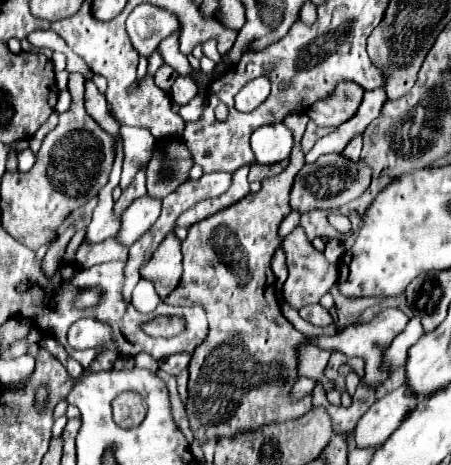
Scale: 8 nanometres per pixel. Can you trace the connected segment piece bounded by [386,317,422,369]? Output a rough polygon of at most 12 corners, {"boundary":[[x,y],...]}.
{"boundary":[[418,317],[386,349],[390,369],[406,361],[408,349],[422,337]]}

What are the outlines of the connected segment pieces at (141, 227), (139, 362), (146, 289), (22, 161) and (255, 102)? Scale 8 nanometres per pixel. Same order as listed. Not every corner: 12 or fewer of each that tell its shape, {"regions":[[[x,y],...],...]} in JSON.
{"regions":[[[144,195],[124,209],[120,241],[130,247],[160,215],[162,201]],[[150,355],[134,357],[138,369],[148,369],[152,373],[158,371],[156,363]],[[140,279],[132,291],[132,305],[150,313],[162,299],[154,285]],[[30,149],[18,153],[18,171],[28,171],[36,162]],[[252,79],[236,95],[238,111],[254,111],[270,95],[270,81]]]}

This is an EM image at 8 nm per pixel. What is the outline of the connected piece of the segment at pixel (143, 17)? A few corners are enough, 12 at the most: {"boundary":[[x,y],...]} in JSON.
{"boundary":[[140,5],[126,21],[140,57],[178,29],[178,17]]}

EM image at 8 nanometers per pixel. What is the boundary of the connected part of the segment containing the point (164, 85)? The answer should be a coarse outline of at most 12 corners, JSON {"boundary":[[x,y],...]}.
{"boundary":[[162,65],[154,75],[156,85],[170,91],[178,73],[170,65]]}

